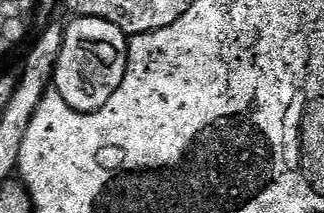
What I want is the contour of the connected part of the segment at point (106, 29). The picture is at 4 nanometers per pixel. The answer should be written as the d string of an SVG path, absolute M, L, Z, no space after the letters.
M74 17L71 22L70 26L68 24L65 26L62 34L62 50L58 56L58 66L54 69L52 85L62 96L64 103L68 103L68 107L72 107L78 113L94 113L112 99L116 87L120 87L120 83L124 79L128 37L127 34L120 31L120 27L116 27L104 19Z

